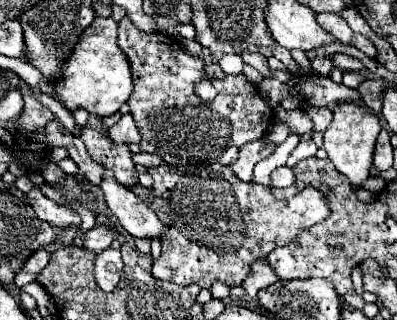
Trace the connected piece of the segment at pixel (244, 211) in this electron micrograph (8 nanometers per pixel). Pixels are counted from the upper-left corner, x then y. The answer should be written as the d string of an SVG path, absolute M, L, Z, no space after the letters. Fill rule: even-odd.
M163 163L161 167L149 169L149 175L153 177L151 189L136 185L131 190L157 213L157 217L167 227L167 235L163 235L161 241L161 257L153 263L153 277L177 285L197 283L201 289L211 289L215 281L221 281L229 287L241 285L243 279L249 275L251 263L255 259L265 259L273 251L273 247L291 243L293 237L299 235L299 231L327 219L327 199L323 199L313 187L305 187L289 201L279 201L273 197L269 187L255 189L253 183L243 183L231 171L231 167L217 163L199 163L189 167ZM149 193L155 195L153 201L149 199Z

